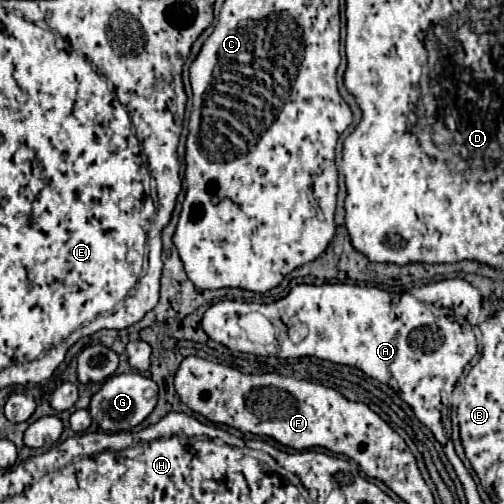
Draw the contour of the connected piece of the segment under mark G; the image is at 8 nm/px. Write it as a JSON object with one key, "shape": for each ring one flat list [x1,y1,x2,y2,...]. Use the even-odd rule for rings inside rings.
{"shape":[[123,373,109,377,101,389,91,397,89,413,91,419,105,431,129,431,139,425,157,403,157,385,141,373]]}

